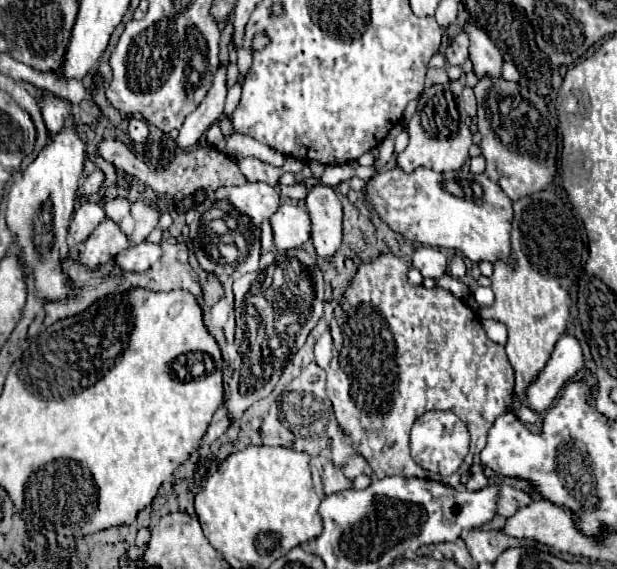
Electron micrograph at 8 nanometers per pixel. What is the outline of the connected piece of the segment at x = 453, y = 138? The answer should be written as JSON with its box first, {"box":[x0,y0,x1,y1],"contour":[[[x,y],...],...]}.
{"box":[397,85,473,173],"contour":[[[433,85],[431,89],[423,91],[417,111],[407,125],[409,145],[403,153],[397,155],[397,167],[405,173],[413,173],[419,167],[433,171],[453,171],[461,169],[469,159],[469,147],[473,145],[471,131],[459,113],[457,95],[451,91],[451,87],[453,85]]]}

